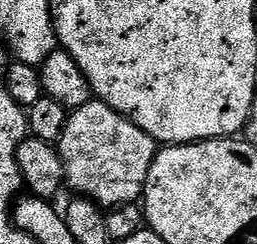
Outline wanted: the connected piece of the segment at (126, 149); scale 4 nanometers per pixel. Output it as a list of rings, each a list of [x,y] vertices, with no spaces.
[[[92,99],[86,106],[71,109],[66,130],[58,145],[60,157],[64,163],[64,179],[69,189],[73,188],[77,197],[93,200],[105,210],[118,209],[126,204],[135,204],[144,195],[146,178],[150,174],[150,166],[154,162],[158,145],[146,130],[142,130],[134,122],[130,122],[122,114],[118,114],[101,100]]]

